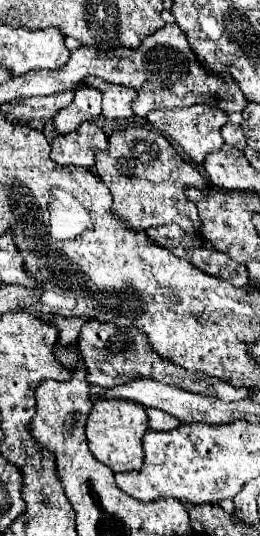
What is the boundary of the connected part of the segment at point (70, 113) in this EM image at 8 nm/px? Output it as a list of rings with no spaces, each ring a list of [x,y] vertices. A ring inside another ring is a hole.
[[[78,87],[74,91],[74,101],[60,111],[54,119],[54,129],[62,135],[74,131],[84,121],[94,121],[100,117],[100,99],[102,95],[92,87]]]

